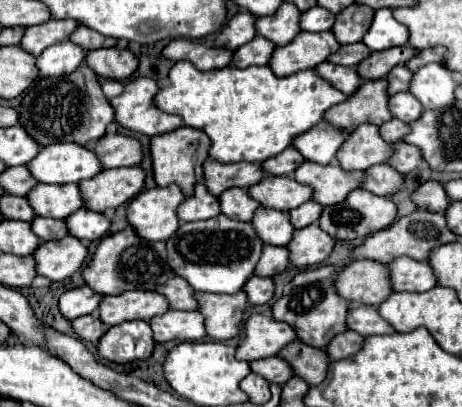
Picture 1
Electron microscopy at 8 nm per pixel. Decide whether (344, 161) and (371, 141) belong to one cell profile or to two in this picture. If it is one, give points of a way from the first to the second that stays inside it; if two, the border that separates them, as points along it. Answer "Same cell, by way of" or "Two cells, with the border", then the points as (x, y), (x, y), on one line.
Same cell, by way of (359, 151)

